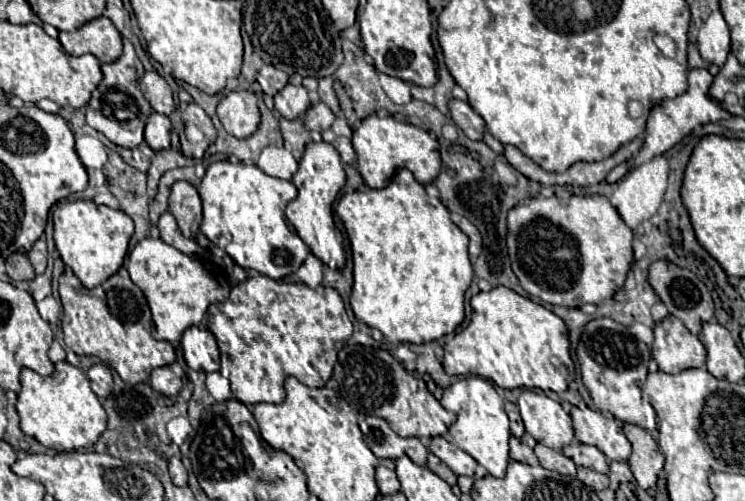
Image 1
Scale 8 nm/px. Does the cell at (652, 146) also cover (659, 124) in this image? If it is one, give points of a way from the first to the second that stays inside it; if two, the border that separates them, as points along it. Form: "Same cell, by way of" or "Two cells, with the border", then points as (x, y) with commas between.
Same cell, by way of (654, 143)

